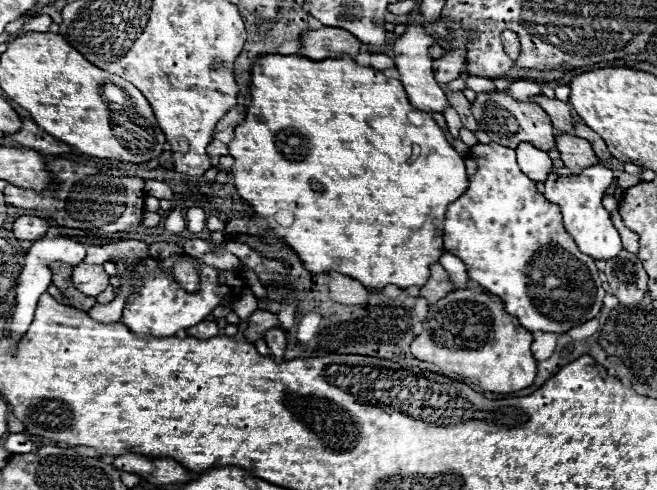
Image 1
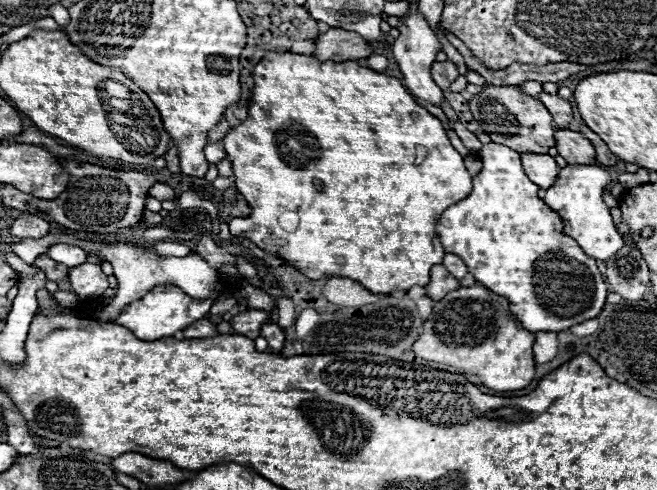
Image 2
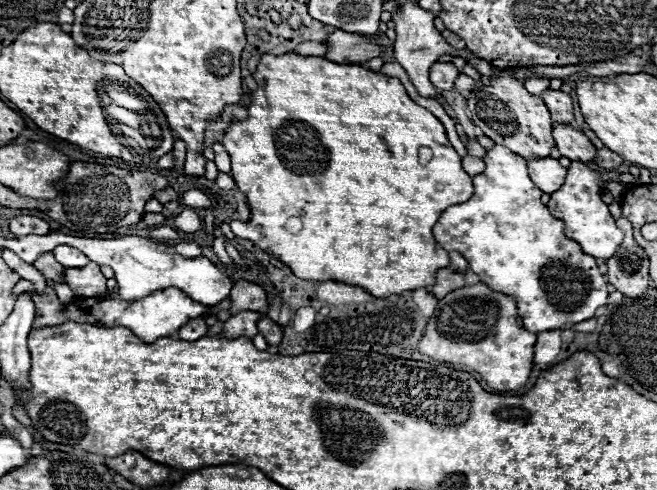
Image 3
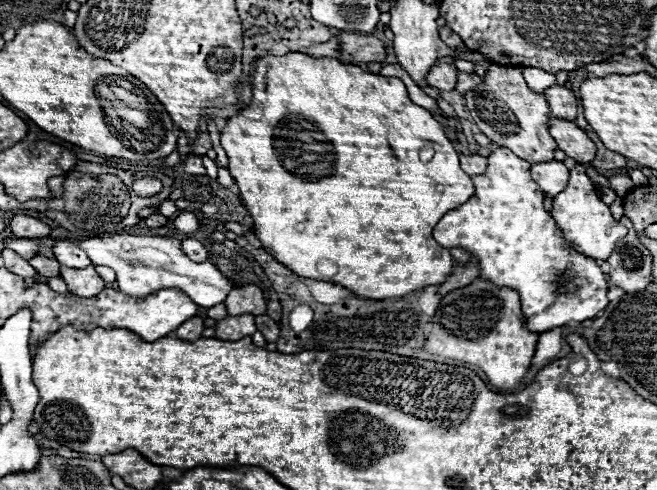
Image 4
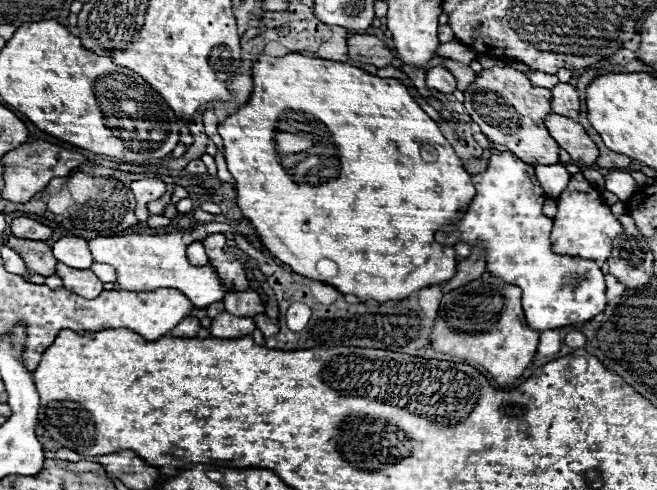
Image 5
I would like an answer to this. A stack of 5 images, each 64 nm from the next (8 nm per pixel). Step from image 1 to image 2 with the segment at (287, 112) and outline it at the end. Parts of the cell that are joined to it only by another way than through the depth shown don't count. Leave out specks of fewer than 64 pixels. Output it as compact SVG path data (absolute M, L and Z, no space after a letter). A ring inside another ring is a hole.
M270 54L264 60L260 60L252 72L254 76L254 94L252 94L252 106L248 108L248 118L230 130L230 134L224 136L224 148L228 158L232 160L232 170L236 178L236 188L242 196L246 196L248 206L252 208L248 218L236 218L230 222L230 234L240 236L240 238L250 238L254 244L258 244L266 252L276 252L276 256L288 260L296 270L300 270L304 276L312 280L320 278L350 278L354 282L360 282L364 288L368 288L372 294L390 294L394 290L410 290L412 286L426 286L430 282L428 274L434 264L442 264L444 260L444 248L440 240L436 238L434 226L442 212L450 206L456 204L458 200L464 200L470 194L472 188L472 176L464 168L462 156L452 148L446 130L442 128L442 122L434 118L428 110L418 106L414 98L408 94L408 90L402 86L398 78L374 72L370 68L362 68L358 62L320 62L314 56L304 56L304 54ZM290 128L302 128L314 144L310 144L310 156L302 160L302 164L294 164L290 156L298 156L298 136L290 136ZM422 144L428 148L428 158L424 164L414 164L416 158L416 146ZM282 212L298 212L300 214L300 226L296 232L284 232L278 224L278 218Z

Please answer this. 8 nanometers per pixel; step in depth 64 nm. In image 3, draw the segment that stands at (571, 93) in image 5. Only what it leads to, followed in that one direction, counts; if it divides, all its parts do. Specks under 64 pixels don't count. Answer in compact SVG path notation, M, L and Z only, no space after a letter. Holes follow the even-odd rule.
M546 90L546 92L542 92L542 98L544 98L554 122L562 122L562 124L574 122L574 102L572 102L570 94L566 94L562 90Z

